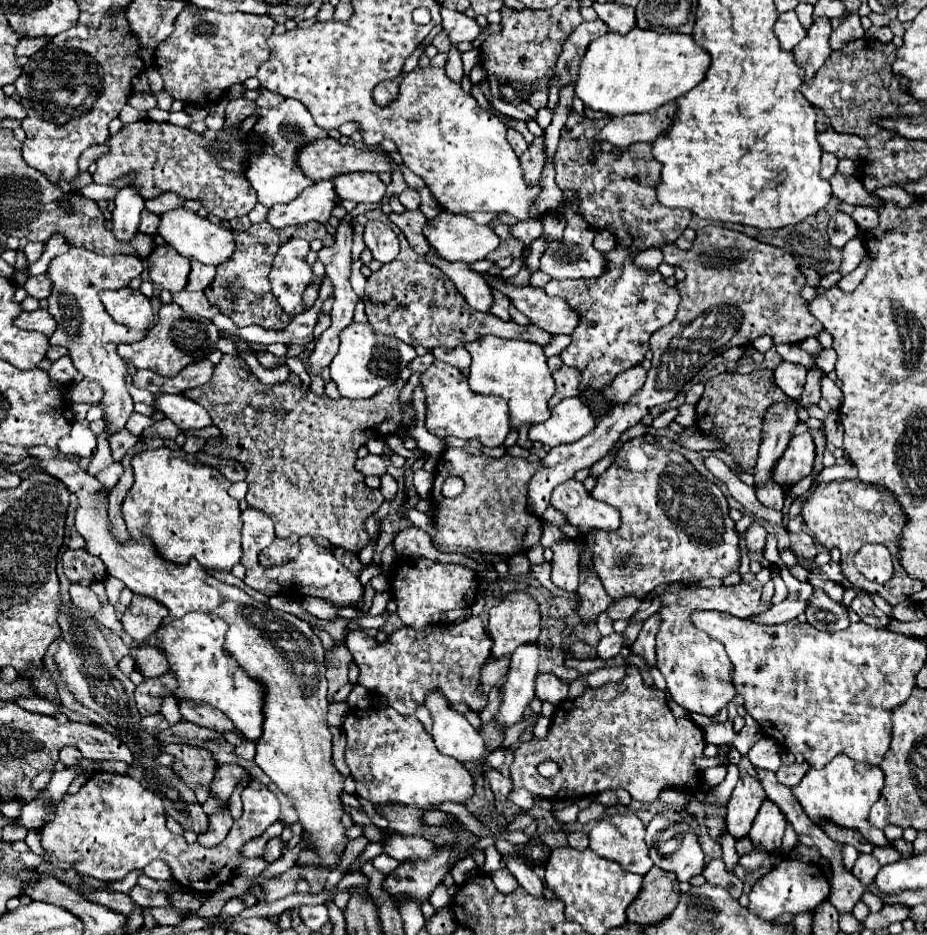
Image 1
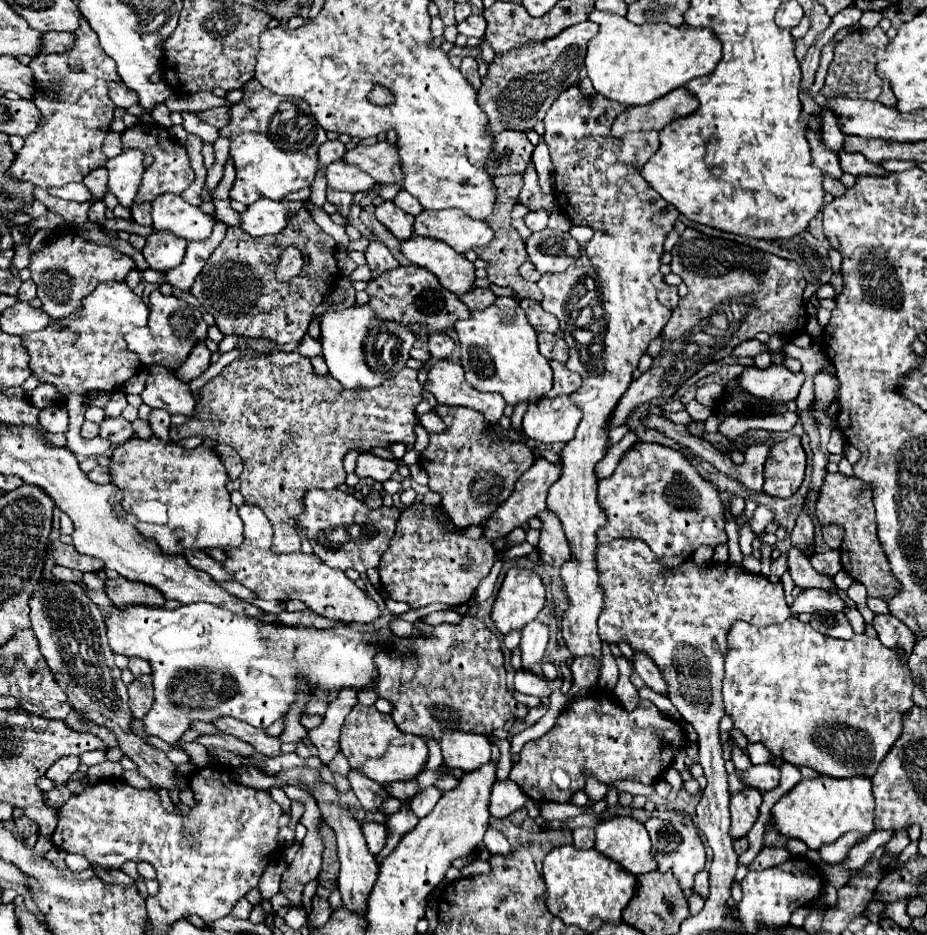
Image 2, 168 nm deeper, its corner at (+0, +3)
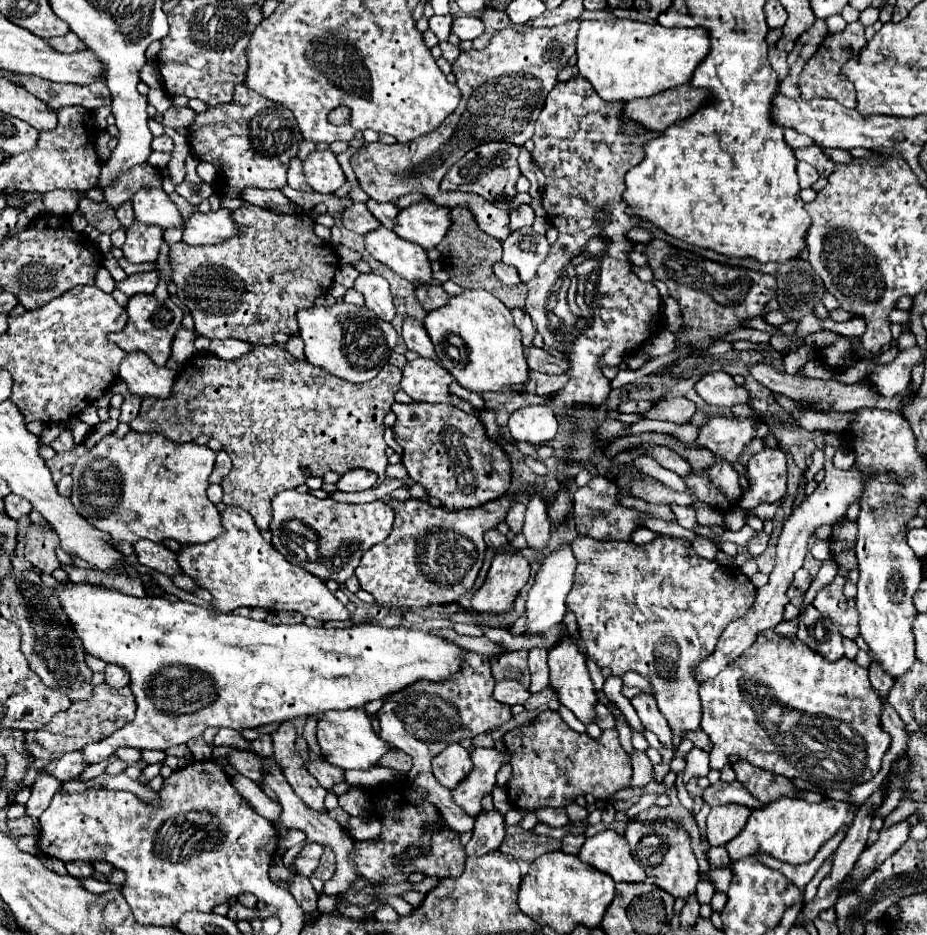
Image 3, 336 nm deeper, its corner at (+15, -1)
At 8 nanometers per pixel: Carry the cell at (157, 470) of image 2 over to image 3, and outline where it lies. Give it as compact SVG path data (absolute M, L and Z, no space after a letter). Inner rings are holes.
M129 430L123 438L111 434L75 460L71 470L73 476L71 502L77 508L77 512L85 520L89 520L89 524L99 528L101 532L111 534L117 540L127 540L131 544L141 538L147 538L151 542L163 542L167 538L173 538L181 544L209 542L223 534L219 512L205 494L213 462L215 452L211 448L199 446L195 442L175 444L167 436L161 436L159 432L139 434Z

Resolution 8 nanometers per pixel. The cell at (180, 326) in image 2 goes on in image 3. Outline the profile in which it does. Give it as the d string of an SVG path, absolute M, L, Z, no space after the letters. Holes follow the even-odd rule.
M135 294L133 298L129 298L127 304L127 314L129 320L125 324L125 328L121 332L109 334L109 340L113 340L117 346L121 346L125 352L135 352L141 350L145 352L157 366L165 366L165 362L171 356L171 342L173 342L173 334L177 332L177 328L181 326L181 318L183 318L183 310L167 300L157 300L153 294Z

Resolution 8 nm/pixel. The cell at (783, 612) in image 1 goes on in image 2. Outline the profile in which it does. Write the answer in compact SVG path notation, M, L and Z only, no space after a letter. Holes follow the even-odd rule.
M810 588L810 590L802 590L800 596L796 596L796 600L790 604L790 614L798 616L802 612L816 612L816 610L832 610L832 612L842 612L846 606L846 602L834 594L834 592L826 592L826 590L818 590L818 588Z

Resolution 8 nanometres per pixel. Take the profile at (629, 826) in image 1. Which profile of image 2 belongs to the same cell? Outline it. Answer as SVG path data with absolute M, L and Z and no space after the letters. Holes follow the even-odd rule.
M632 816L600 820L594 848L636 876L656 870L656 860L650 854L650 836L644 824Z

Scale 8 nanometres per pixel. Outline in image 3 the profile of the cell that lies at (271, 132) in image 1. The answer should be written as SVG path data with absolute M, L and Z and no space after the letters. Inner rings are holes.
M239 84L229 104L209 106L197 114L189 126L189 146L195 158L205 160L217 168L219 178L225 182L221 198L237 198L243 188L283 188L287 184L287 168L303 140L293 112L267 100L265 96Z

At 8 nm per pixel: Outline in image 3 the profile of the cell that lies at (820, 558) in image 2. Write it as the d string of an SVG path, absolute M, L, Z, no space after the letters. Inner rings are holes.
M801 568L801 570L795 572L795 580L791 582L791 586L789 586L789 590L787 590L787 596L789 596L789 598L803 596L803 594L807 592L807 588L809 588L809 572L807 572L805 568Z

